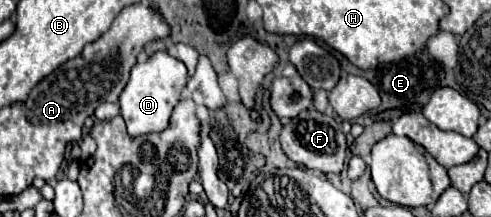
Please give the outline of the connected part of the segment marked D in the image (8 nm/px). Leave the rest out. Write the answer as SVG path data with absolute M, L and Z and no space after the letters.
M158 51L148 61L134 65L130 73L130 81L120 93L120 101L118 101L120 115L124 117L128 135L132 139L146 133L160 133L168 127L170 113L174 105L180 101L180 93L186 87L186 79L188 77L186 77L184 63L180 63L178 59L174 59L164 51Z

